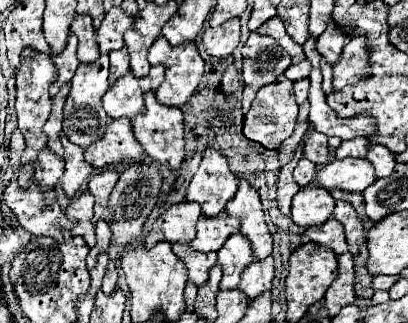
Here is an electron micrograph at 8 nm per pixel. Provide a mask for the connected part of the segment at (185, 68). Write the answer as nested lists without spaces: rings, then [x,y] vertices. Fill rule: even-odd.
[[[162,35],[152,43],[148,61],[150,65],[160,63],[166,67],[166,79],[156,89],[156,97],[170,107],[182,107],[196,91],[204,73],[204,61],[194,43],[172,47]]]

